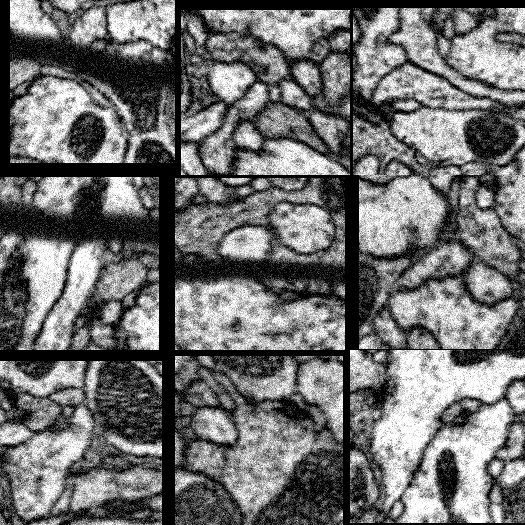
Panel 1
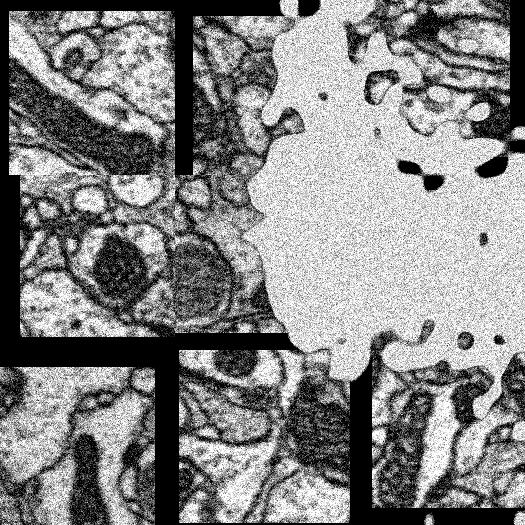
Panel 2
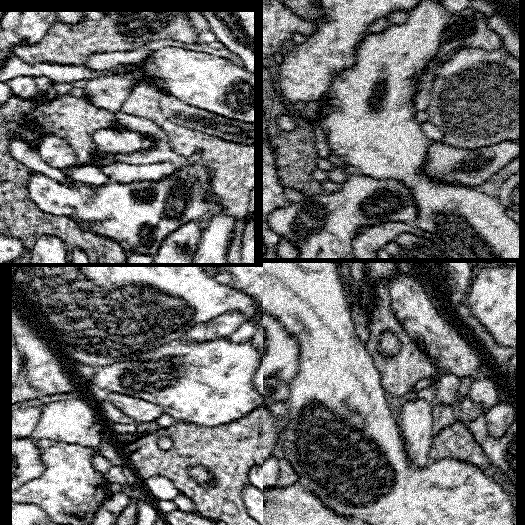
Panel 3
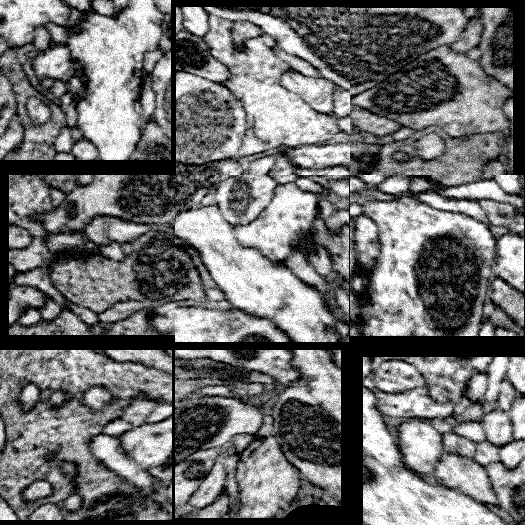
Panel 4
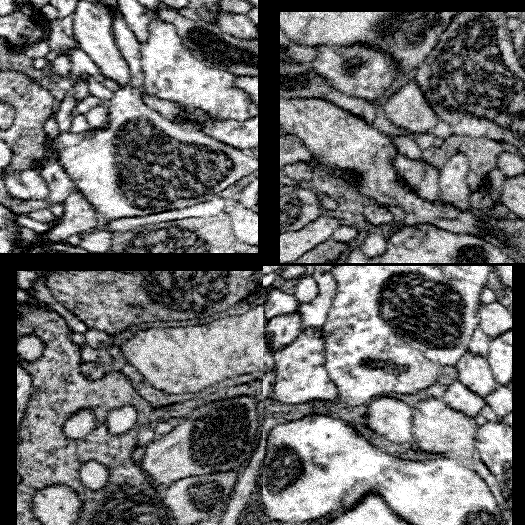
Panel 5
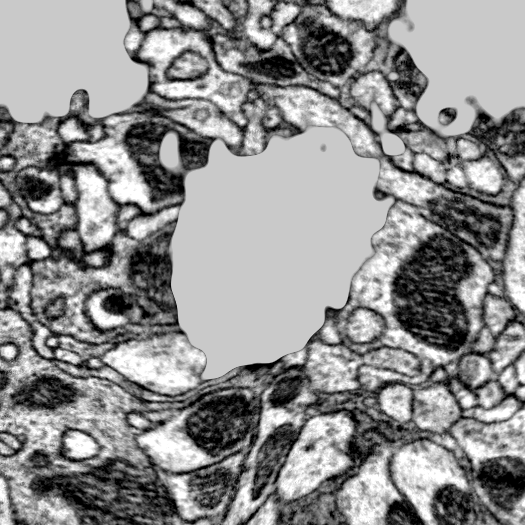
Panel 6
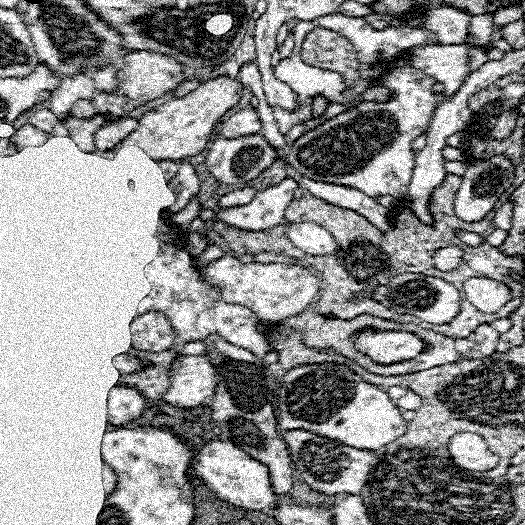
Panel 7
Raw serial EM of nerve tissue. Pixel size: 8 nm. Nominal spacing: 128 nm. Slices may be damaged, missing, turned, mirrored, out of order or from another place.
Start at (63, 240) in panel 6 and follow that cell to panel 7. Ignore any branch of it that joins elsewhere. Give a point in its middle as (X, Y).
(445, 260)

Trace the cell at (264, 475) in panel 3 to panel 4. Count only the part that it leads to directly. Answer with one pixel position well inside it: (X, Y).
(206, 422)

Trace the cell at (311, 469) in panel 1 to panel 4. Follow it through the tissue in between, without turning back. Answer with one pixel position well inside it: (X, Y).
(281, 121)

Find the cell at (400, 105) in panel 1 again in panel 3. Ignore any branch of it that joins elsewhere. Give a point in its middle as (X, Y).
(85, 175)

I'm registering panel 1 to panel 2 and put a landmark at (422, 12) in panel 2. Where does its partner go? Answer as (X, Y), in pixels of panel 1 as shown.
(432, 31)

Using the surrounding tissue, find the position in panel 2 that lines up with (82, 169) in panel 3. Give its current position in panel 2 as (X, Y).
(430, 71)

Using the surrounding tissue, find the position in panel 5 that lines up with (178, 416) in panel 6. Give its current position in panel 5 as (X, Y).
(184, 414)

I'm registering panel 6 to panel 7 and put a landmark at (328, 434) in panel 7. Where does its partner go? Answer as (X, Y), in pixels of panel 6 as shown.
(208, 452)

